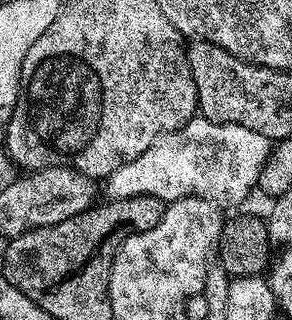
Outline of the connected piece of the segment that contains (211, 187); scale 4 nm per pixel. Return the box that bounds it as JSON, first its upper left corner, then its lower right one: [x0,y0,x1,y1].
[114,118,265,204]

